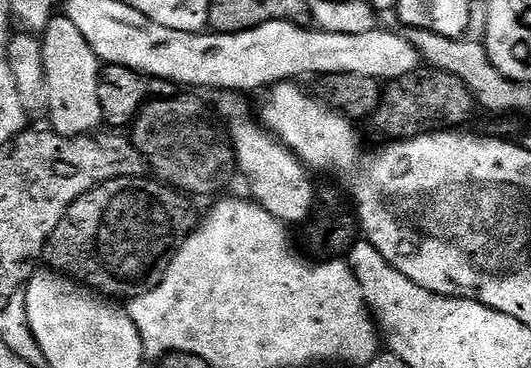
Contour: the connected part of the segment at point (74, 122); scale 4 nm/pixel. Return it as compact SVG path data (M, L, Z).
M54 16L40 34L44 76L46 77L46 106L50 110L53 133L75 138L81 134L95 133L103 125L98 91L100 61L89 47L83 33L63 16Z

